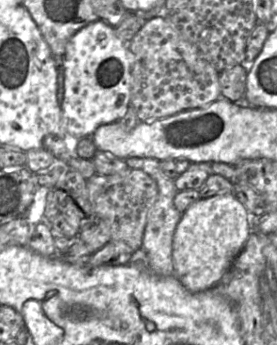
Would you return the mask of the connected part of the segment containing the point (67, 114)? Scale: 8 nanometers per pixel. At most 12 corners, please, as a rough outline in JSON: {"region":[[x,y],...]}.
{"region":[[98,19],[63,56],[65,133],[87,137],[130,105],[133,54]]}

